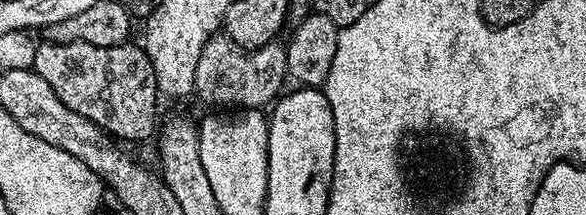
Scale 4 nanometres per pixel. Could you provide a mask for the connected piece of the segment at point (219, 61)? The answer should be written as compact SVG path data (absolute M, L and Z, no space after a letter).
M216 33L201 49L201 57L197 57L193 95L211 107L263 109L280 98L283 82L288 79L287 49L282 42L272 41L254 49L244 49L234 43L230 35Z

